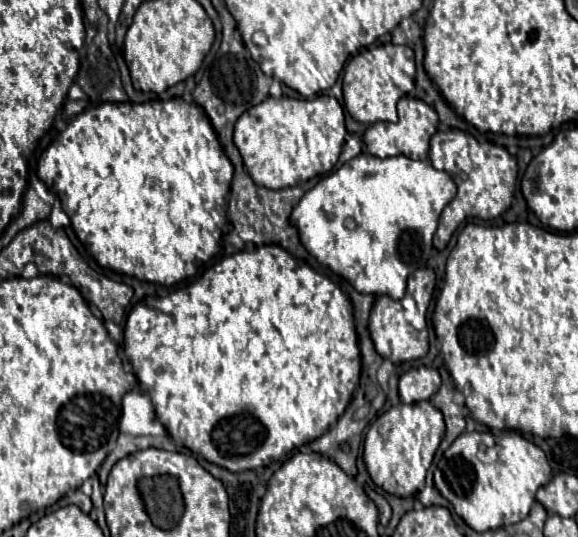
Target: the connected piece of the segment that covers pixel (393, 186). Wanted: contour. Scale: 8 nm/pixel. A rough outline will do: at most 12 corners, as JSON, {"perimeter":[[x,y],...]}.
{"perimeter":[[361,153],[295,205],[303,247],[359,293],[405,295],[457,193]]}

